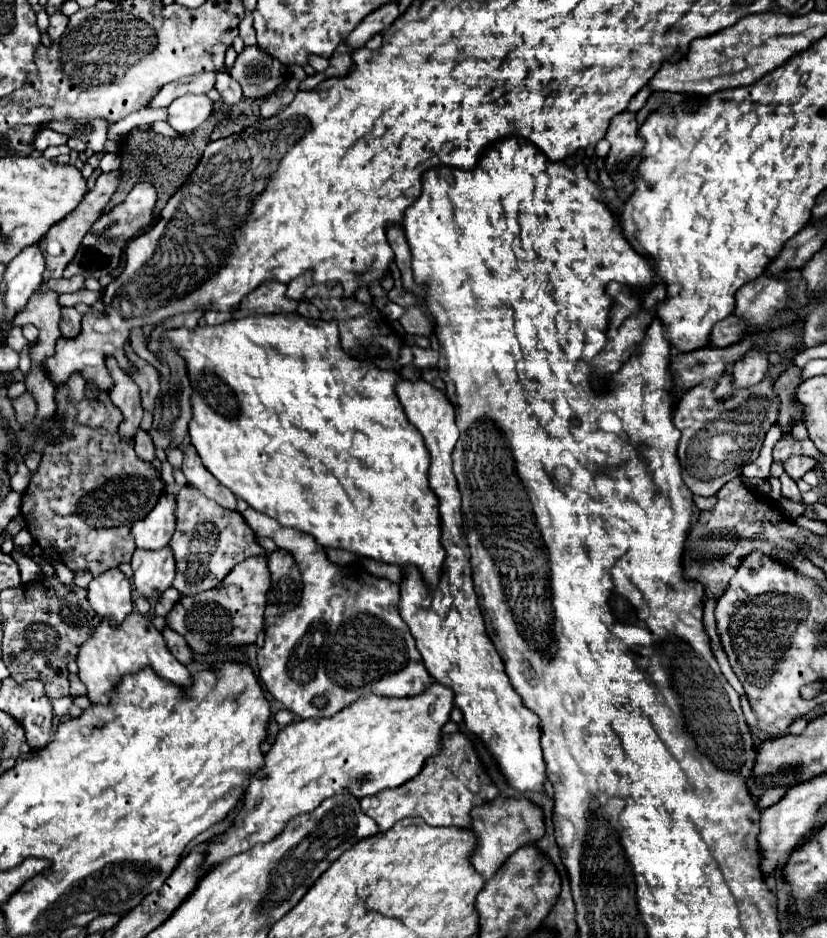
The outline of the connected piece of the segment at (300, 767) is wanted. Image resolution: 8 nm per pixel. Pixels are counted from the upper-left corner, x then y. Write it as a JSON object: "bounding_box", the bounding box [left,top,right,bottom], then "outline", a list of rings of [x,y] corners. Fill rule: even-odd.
{"bounding_box":[208,681,454,865],"outline":[[[432,681],[422,695],[416,697],[378,697],[378,695],[364,695],[352,705],[344,707],[340,713],[328,719],[304,719],[284,727],[272,749],[264,755],[264,769],[258,771],[250,785],[244,791],[244,809],[240,811],[238,819],[230,825],[230,829],[222,835],[212,837],[212,845],[208,847],[208,865],[218,865],[236,853],[244,853],[256,843],[272,841],[286,825],[288,819],[314,811],[324,799],[332,795],[354,795],[358,799],[376,795],[388,787],[400,787],[412,777],[416,777],[426,763],[426,759],[434,757],[442,749],[442,727],[450,721],[450,711],[454,707],[454,693]]]}

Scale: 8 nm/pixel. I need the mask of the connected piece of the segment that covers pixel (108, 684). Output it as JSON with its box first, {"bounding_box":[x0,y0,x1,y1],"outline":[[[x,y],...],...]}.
{"bounding_box":[76,609,192,705],"outline":[[[136,609],[124,619],[124,625],[120,623],[120,627],[100,619],[92,637],[88,637],[88,641],[84,641],[84,645],[78,649],[76,663],[78,663],[78,677],[88,689],[86,697],[92,703],[100,705],[108,705],[106,693],[118,685],[122,675],[138,673],[144,667],[152,667],[160,677],[176,683],[178,687],[190,687],[192,683],[190,671],[170,653],[162,633],[152,625],[152,621],[146,615],[140,615]]]}

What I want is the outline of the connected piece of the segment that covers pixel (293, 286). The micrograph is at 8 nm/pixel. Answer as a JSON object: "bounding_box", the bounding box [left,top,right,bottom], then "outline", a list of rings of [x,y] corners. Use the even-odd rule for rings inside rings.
{"bounding_box":[288,271,312,301],"outline":[[[306,271],[304,275],[300,275],[298,279],[294,279],[290,285],[288,285],[288,297],[290,299],[296,299],[296,301],[302,301],[304,299],[304,291],[312,285],[312,275]]]}

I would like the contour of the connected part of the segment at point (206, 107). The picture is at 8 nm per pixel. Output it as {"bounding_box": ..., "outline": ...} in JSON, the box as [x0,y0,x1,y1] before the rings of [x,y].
{"bounding_box":[168,95,214,133],"outline":[[[182,95],[168,105],[168,123],[178,133],[192,133],[212,113],[214,101],[208,95]]]}

